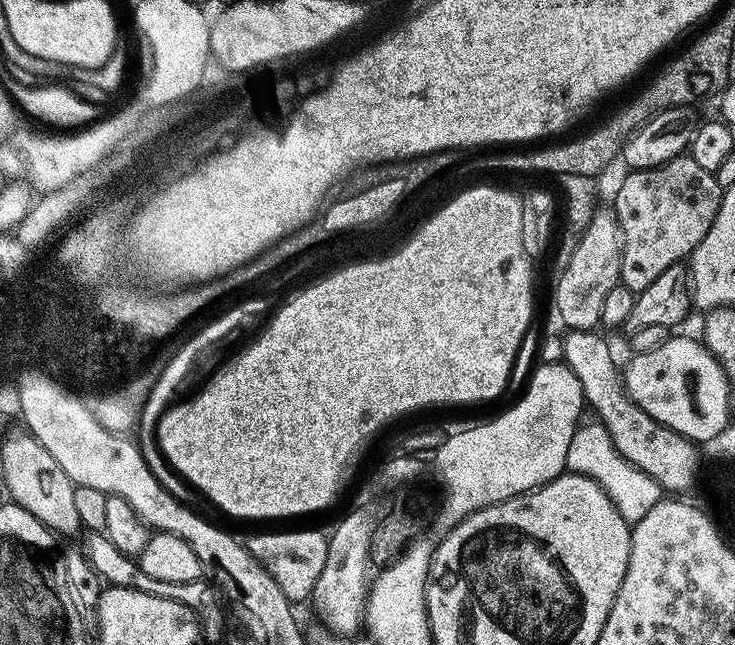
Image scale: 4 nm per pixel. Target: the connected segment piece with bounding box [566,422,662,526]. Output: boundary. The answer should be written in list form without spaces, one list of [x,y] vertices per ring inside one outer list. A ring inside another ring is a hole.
[[[584,422],[577,427],[574,438],[570,438],[566,468],[569,473],[588,476],[596,481],[598,486],[602,486],[604,493],[614,502],[618,514],[629,526],[646,518],[650,506],[654,506],[662,498],[659,482],[644,473],[638,466],[632,465],[620,454],[611,440],[610,433],[599,422],[593,422],[593,424]]]

